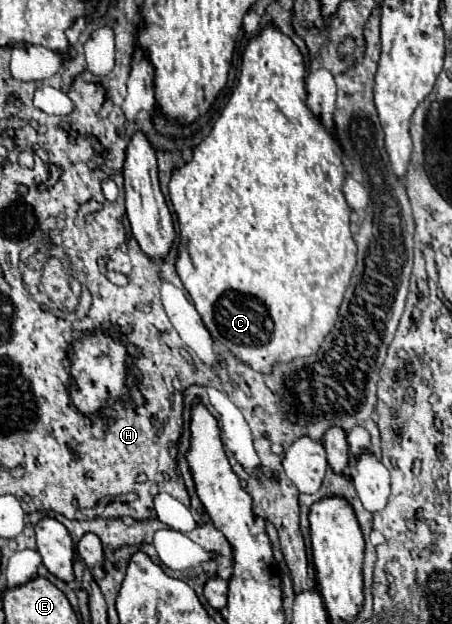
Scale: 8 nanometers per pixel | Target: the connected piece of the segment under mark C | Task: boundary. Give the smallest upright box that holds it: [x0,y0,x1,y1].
[169,25,357,373]

